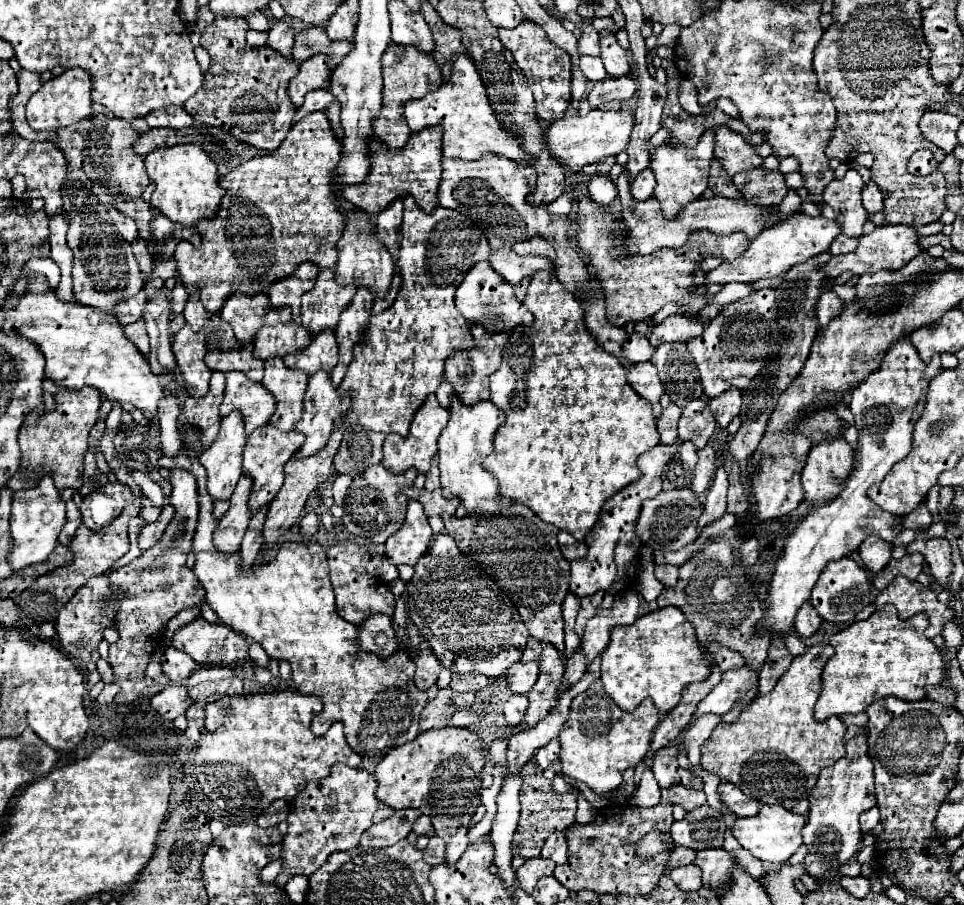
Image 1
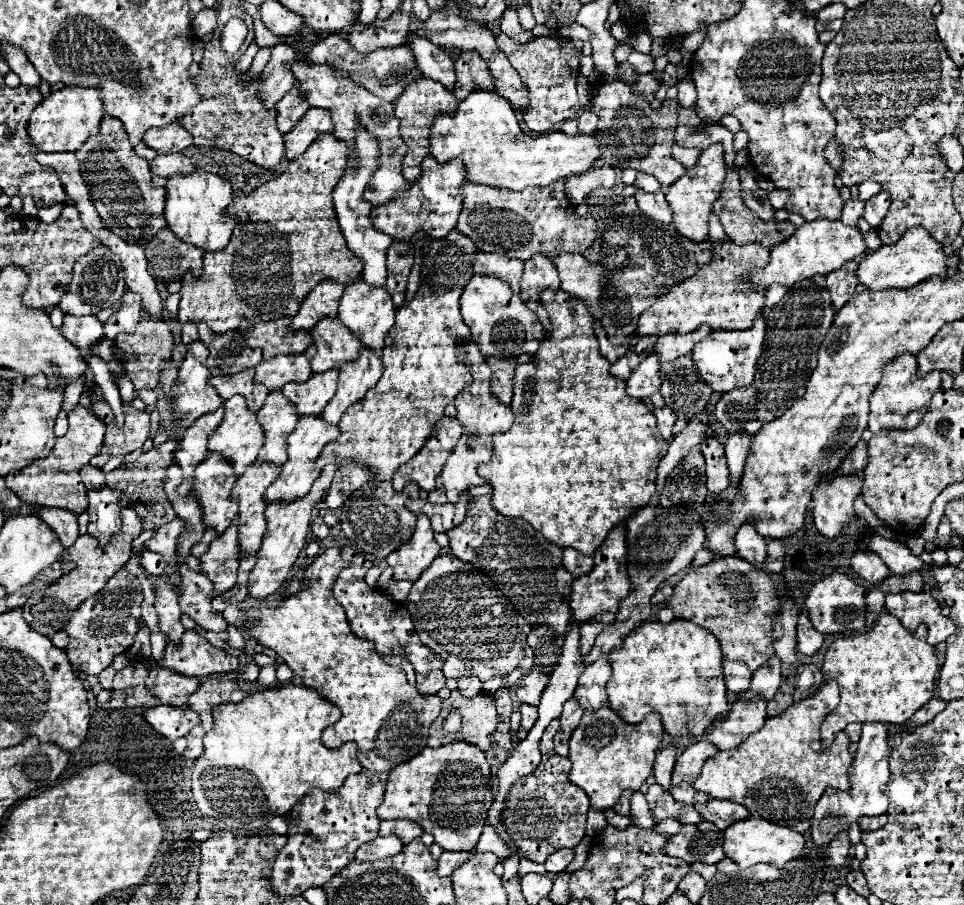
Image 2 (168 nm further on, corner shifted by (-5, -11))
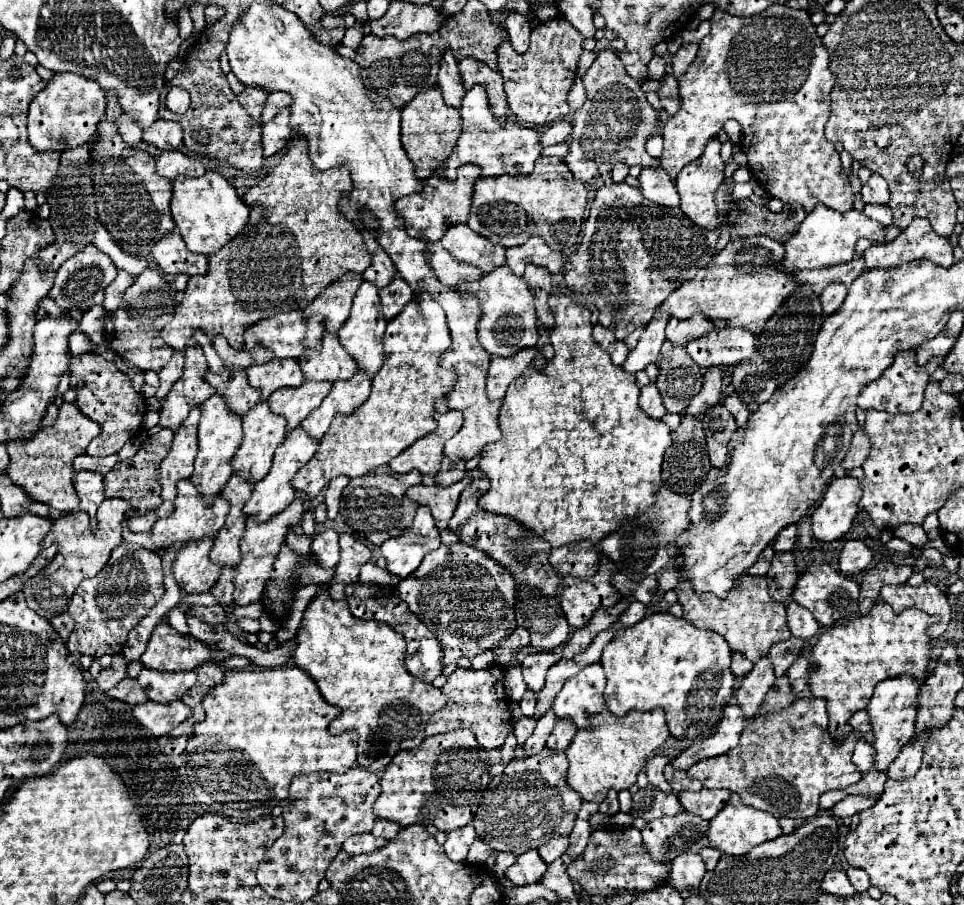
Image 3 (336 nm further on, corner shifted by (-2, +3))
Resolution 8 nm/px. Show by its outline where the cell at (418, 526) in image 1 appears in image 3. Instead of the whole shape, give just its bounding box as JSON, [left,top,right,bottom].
[380,506,440,578]

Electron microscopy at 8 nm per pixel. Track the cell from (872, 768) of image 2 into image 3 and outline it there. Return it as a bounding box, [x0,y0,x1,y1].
[868,674,922,770]

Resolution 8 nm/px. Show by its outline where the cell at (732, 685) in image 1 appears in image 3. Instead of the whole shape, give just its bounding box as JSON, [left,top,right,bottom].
[768,638,804,676]

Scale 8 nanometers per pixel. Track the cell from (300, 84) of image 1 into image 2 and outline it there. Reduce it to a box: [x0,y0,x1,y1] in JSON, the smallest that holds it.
[275,88,311,132]

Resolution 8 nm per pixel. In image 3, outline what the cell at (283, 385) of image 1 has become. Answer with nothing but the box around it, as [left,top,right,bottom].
[232,402,286,484]

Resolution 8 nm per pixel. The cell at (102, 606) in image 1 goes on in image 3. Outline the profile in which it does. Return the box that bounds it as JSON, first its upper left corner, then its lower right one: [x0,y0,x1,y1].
[66,542,164,658]

